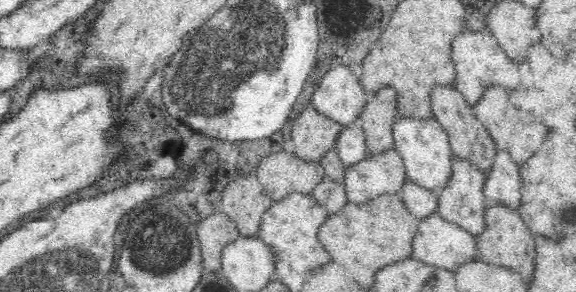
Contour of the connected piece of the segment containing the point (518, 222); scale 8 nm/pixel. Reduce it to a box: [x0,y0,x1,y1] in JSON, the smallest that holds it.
[474,202,534,273]

